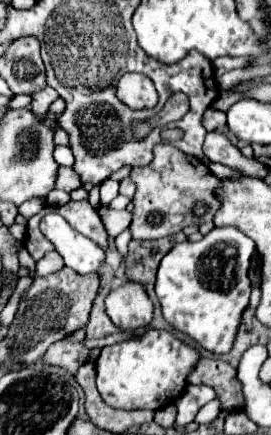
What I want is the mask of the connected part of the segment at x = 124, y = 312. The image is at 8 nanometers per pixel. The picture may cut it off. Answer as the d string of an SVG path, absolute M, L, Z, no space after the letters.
M127 282L107 294L105 312L119 330L133 332L151 322L153 302L141 282Z

